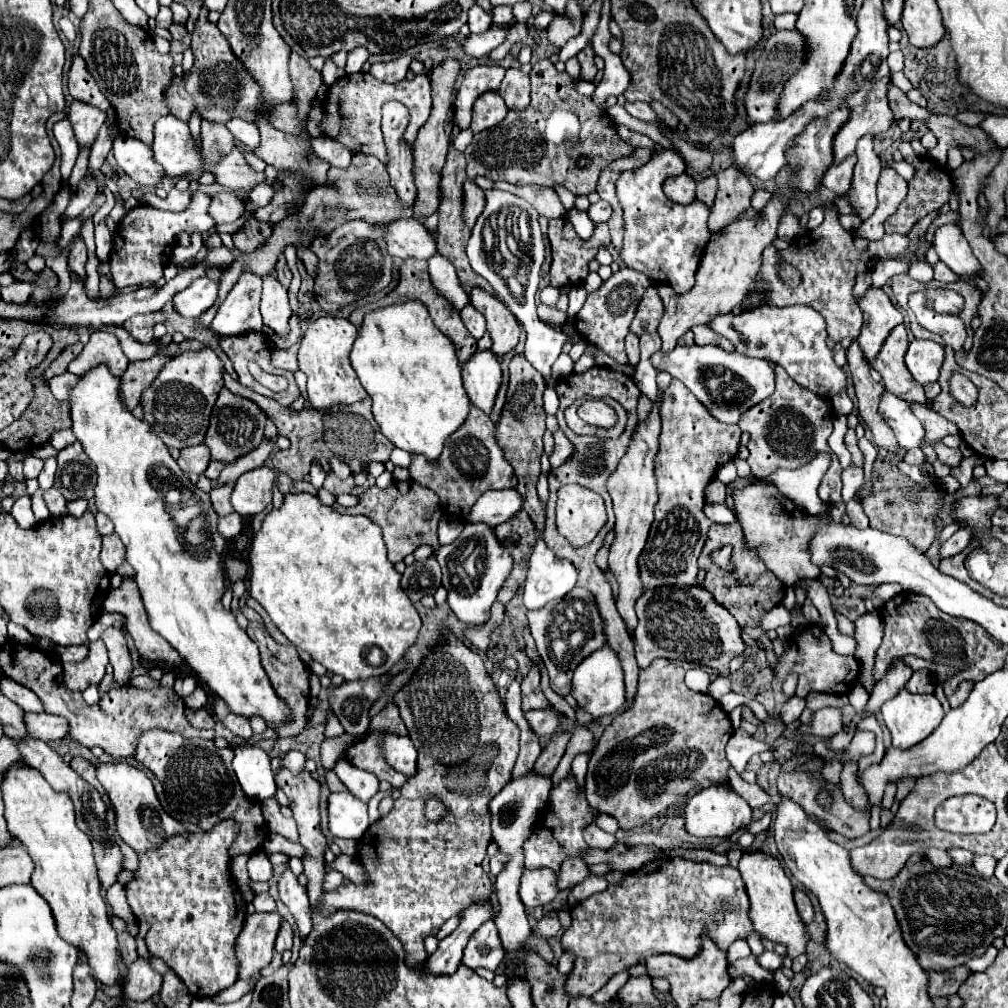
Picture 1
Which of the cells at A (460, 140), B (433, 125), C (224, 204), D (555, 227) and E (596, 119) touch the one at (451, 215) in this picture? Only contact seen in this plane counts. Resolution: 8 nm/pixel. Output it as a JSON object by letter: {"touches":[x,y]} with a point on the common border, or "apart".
{"A":{"touches":[456,148]},"B":{"touches":[444,165]},"C":"apart","D":"apart","E":{"touches":[465,166]}}

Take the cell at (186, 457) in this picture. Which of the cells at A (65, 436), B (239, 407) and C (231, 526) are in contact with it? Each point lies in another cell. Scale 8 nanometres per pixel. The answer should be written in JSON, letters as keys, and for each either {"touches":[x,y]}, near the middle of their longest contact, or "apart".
{"A":"apart","B":{"touches":[208,450]},"C":"apart"}

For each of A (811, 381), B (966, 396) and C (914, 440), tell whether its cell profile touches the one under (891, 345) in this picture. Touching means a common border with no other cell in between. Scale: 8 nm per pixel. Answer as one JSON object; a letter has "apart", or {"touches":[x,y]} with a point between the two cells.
{"A":"apart","B":"apart","C":{"touches":[897,396]}}

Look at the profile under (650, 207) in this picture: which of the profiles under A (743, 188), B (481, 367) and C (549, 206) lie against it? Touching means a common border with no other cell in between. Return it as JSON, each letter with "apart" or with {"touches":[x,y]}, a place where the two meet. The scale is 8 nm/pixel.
{"A":{"touches":[707,224]},"B":"apart","C":"apart"}

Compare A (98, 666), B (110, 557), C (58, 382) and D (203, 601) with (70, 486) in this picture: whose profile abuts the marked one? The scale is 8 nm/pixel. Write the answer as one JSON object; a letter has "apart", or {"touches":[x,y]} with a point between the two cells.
{"A":"apart","B":"apart","C":"apart","D":{"touches":[93,465]}}

